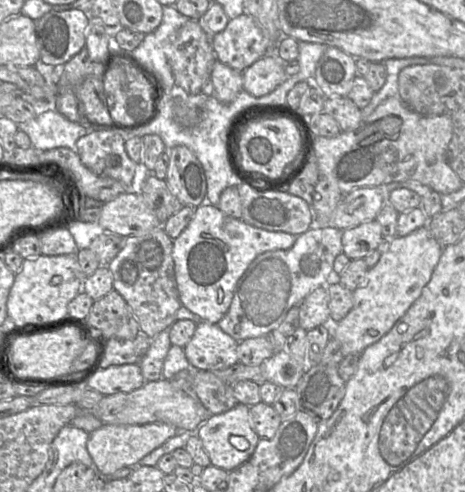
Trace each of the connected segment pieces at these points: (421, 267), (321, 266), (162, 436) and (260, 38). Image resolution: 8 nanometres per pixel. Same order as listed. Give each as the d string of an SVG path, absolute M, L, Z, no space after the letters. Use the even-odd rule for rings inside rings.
M427 226L421 227L406 236L395 236L389 250L382 253L379 261L369 268L362 284L353 291L353 307L349 313L331 327L331 338L339 341L344 357L361 354L368 346L379 341L393 325L406 313L420 296L438 264L443 248L430 233Z
M312 226L296 237L289 249L259 254L238 280L232 302L218 327L237 342L270 336L288 311L320 286L326 286L333 263L342 252L343 230L329 226Z
M162 422L138 425L103 424L89 433L86 447L99 472L97 476L110 476L121 468L136 466L143 457L177 433L176 427Z
M245 12L230 19L225 29L212 36L211 40L216 60L240 72L269 53L269 40L264 36L255 19Z

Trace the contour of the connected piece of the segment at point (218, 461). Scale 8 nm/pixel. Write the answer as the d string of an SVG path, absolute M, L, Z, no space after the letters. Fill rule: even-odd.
M240 403L227 412L210 415L197 429L196 435L201 440L211 465L227 472L231 472L247 462L260 439L251 424L250 407Z

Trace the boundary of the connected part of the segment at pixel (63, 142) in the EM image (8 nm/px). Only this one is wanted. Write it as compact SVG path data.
M48 110L35 118L19 123L18 130L25 132L31 145L38 151L66 147L77 152L77 140L90 133L79 123L68 120L57 110Z

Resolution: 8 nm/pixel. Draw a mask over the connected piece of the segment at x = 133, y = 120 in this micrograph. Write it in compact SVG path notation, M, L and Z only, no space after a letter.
M117 59L111 70L103 75L103 86L109 114L116 126L132 127L150 115L151 85L128 61Z

